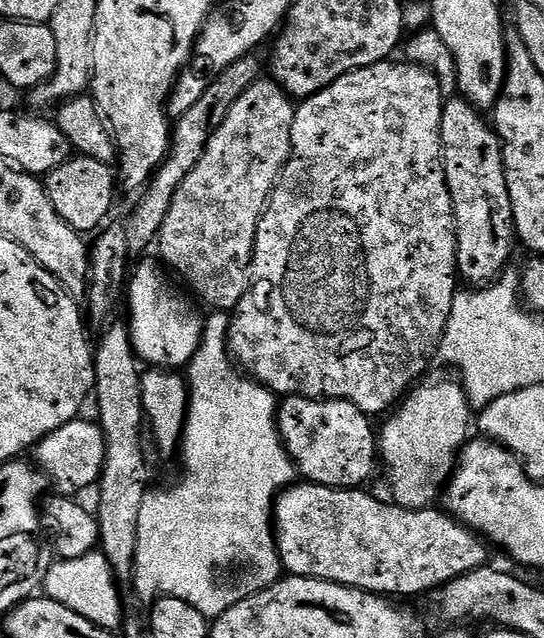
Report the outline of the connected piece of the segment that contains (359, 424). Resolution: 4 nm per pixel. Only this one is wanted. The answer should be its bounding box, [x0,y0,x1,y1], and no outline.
[277,396,379,488]

